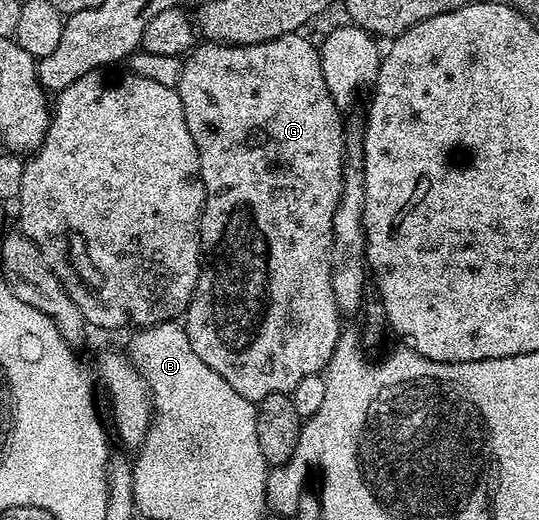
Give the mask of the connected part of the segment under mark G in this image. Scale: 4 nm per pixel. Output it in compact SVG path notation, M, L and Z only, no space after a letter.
M288 32L286 36L271 38L271 42L263 42L262 44L198 43L196 47L184 57L181 66L181 77L176 87L179 98L183 102L183 118L187 118L187 130L191 130L191 138L195 138L195 146L199 150L201 177L203 178L203 186L205 187L205 207L201 209L201 227L199 229L201 233L201 273L197 279L197 285L193 291L191 302L183 313L183 327L187 338L191 342L191 350L195 350L195 354L199 354L199 358L203 358L203 362L207 362L207 366L211 366L211 370L215 370L215 374L219 374L226 382L231 382L231 390L235 390L236 393L241 394L243 398L254 402L259 402L271 394L291 394L295 390L295 386L299 386L299 382L302 378L324 373L325 369L329 367L329 360L333 356L337 339L341 337L343 331L343 325L341 325L343 316L342 313L337 311L335 294L331 290L329 249L333 246L333 215L341 201L341 173L345 171L345 165L347 163L345 128L341 125L342 109L339 107L337 101L334 100L331 90L327 90L327 82L323 78L323 66L321 65L321 53L318 45L316 43L312 44L307 37L301 35L305 34Z

